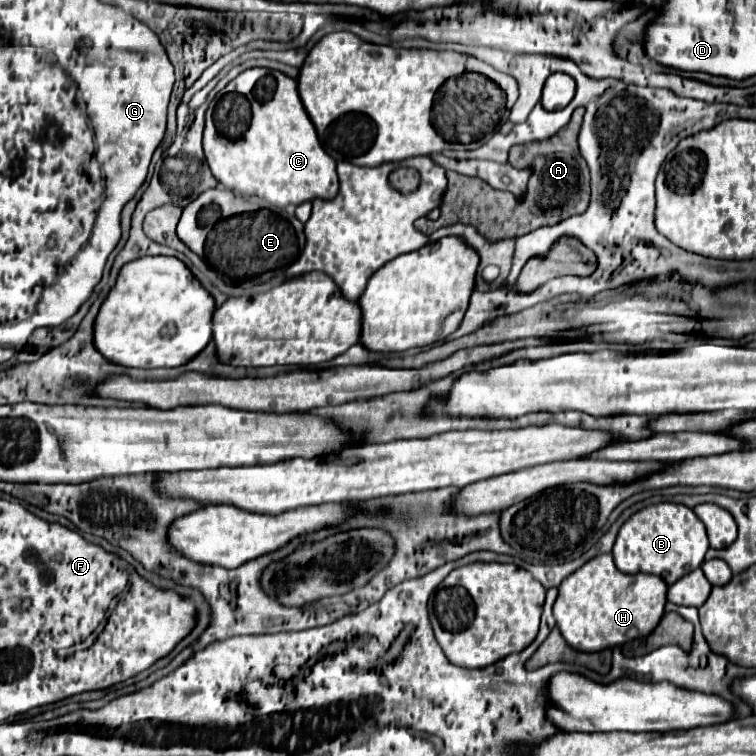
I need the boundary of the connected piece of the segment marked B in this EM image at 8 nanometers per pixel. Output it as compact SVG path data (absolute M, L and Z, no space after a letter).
M658 503L634 513L618 531L612 555L622 573L652 573L668 585L698 569L708 551L708 535L696 513L678 503Z

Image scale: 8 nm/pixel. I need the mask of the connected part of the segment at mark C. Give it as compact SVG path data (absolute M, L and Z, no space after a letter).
M252 67L226 85L224 93L230 91L248 97L252 121L246 133L236 133L234 137L224 135L218 127L204 129L204 151L214 177L240 195L256 195L276 207L336 197L336 161L324 153L318 141L298 95L298 81L282 71Z

